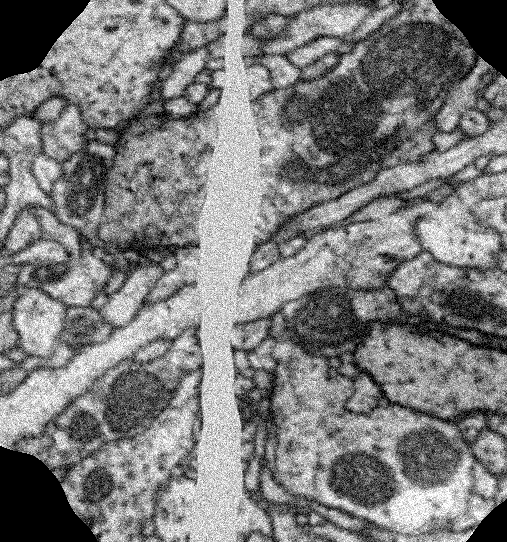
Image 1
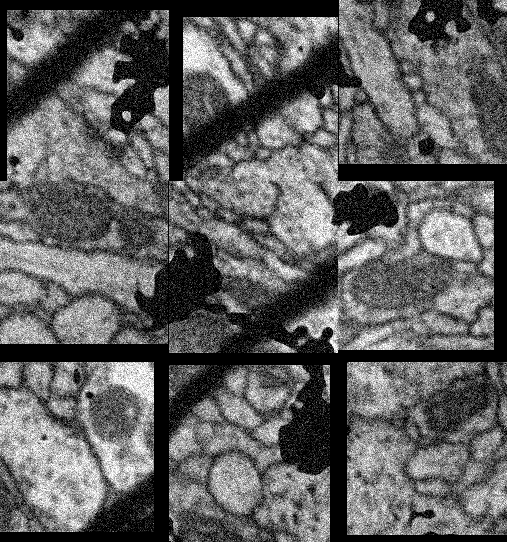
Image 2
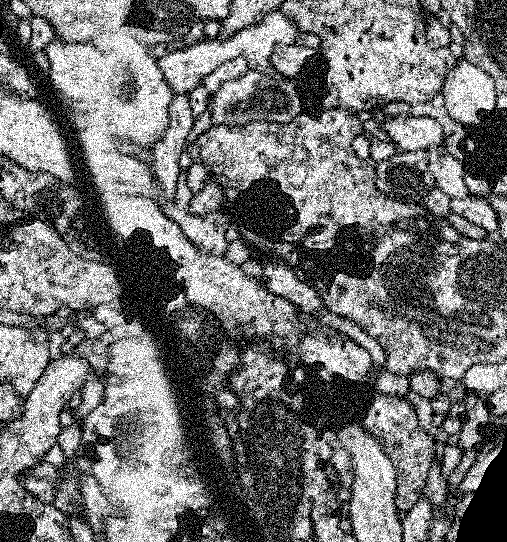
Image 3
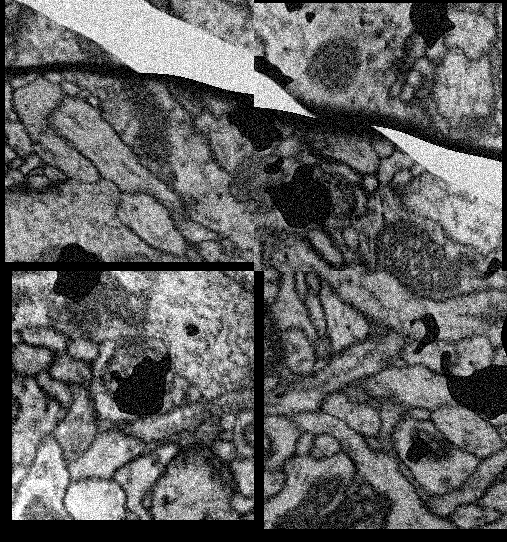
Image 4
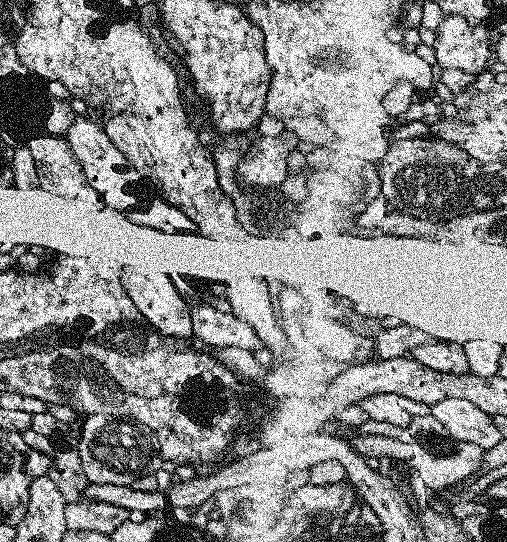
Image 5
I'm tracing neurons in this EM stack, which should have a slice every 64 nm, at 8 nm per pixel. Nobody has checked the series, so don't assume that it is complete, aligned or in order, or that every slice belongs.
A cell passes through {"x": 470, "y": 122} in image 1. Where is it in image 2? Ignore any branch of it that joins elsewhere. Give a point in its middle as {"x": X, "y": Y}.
{"x": 176, "y": 236}

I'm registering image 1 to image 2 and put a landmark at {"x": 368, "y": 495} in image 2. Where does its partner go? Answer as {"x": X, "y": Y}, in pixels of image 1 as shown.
{"x": 89, "y": 58}

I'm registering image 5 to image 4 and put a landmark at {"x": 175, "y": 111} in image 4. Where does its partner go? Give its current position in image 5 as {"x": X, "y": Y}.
{"x": 180, "y": 131}

